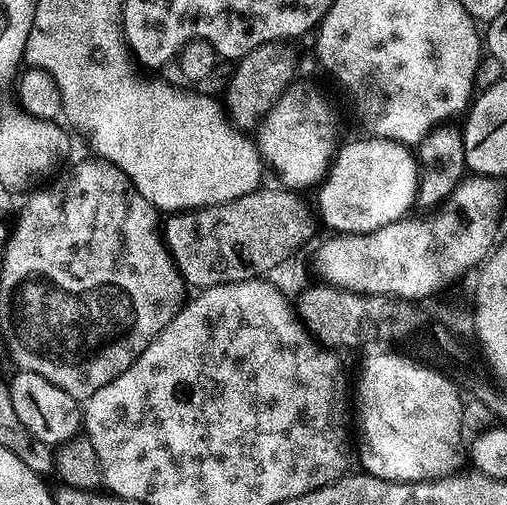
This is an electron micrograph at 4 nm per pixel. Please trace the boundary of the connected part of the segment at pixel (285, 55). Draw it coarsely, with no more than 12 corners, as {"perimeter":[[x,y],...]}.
{"perimeter":[[284,42],[250,50],[222,100],[237,129],[259,129],[293,83]]}

